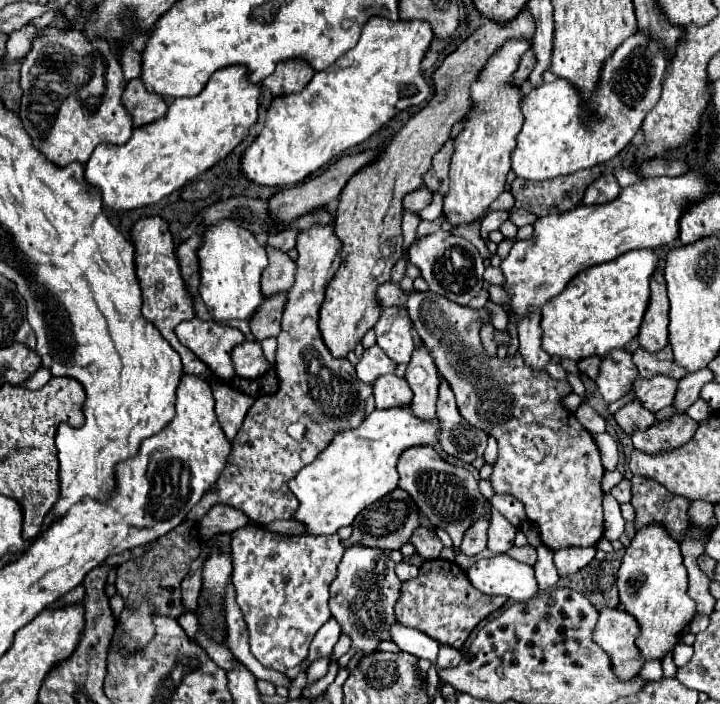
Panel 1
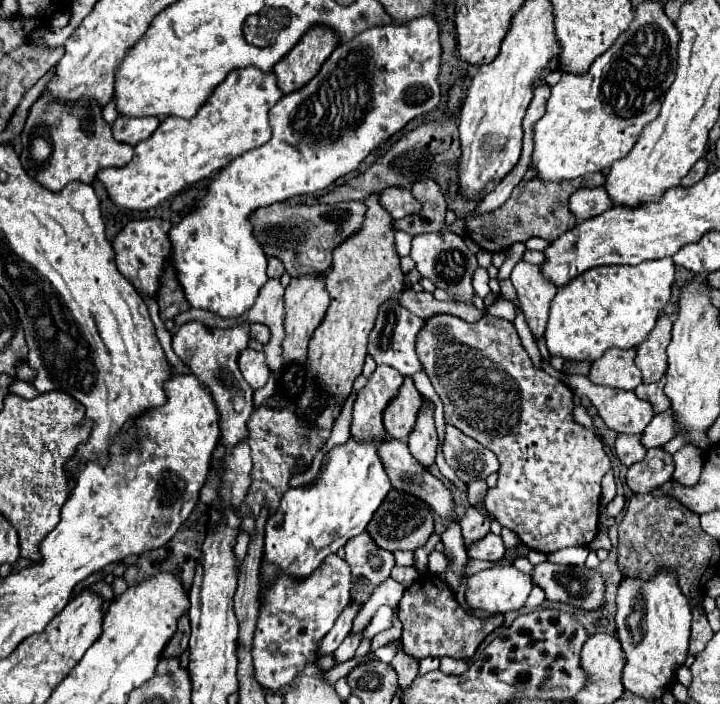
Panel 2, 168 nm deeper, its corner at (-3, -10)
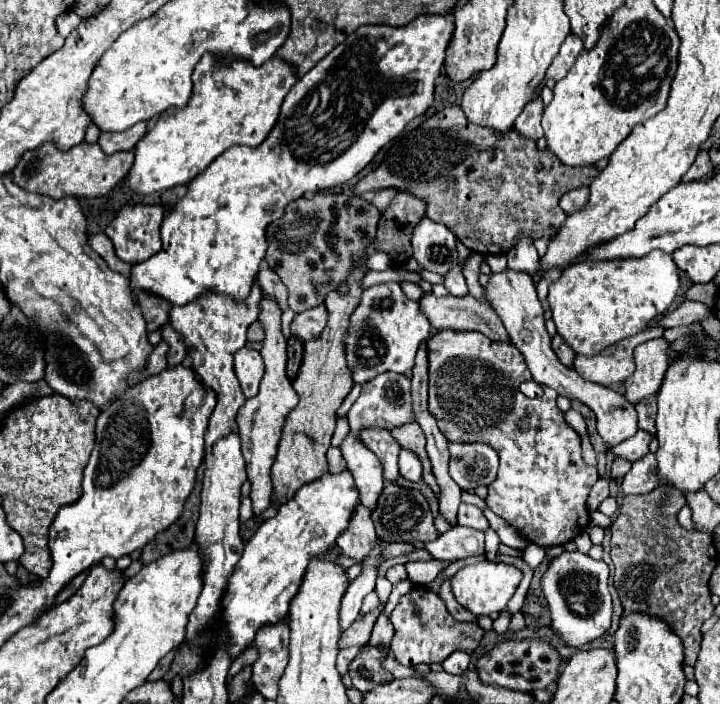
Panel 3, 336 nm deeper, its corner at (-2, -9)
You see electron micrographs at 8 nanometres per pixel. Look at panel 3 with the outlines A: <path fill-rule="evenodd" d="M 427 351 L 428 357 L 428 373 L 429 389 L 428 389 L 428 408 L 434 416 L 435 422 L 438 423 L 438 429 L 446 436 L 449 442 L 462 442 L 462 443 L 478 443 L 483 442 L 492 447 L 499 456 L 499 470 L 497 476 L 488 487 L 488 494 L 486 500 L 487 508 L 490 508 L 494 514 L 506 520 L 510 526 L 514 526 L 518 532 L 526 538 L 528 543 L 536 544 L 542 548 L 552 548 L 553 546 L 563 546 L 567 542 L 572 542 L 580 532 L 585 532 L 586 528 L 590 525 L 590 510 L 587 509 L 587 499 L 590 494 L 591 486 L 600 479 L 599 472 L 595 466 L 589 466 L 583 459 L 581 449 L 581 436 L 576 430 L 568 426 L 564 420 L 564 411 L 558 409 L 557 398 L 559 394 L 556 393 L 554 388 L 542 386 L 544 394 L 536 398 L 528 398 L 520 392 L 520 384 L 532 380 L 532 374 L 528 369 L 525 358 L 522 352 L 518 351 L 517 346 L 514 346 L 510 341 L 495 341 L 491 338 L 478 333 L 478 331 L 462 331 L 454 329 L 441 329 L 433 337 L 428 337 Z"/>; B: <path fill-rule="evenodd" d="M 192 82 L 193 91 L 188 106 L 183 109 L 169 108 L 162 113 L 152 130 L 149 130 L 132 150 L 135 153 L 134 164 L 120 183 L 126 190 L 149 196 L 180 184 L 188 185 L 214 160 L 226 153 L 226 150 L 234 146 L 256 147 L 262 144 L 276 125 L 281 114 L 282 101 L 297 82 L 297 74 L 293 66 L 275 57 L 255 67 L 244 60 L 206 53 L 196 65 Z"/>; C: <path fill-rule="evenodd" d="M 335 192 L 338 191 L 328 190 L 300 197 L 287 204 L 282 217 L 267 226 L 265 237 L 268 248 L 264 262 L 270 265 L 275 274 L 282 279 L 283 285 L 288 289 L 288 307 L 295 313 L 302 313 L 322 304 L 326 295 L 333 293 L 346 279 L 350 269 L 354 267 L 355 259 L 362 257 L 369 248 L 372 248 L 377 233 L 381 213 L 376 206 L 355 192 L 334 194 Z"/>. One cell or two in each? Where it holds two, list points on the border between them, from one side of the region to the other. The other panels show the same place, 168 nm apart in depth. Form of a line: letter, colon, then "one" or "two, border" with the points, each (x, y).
A: one
B: one
C: one

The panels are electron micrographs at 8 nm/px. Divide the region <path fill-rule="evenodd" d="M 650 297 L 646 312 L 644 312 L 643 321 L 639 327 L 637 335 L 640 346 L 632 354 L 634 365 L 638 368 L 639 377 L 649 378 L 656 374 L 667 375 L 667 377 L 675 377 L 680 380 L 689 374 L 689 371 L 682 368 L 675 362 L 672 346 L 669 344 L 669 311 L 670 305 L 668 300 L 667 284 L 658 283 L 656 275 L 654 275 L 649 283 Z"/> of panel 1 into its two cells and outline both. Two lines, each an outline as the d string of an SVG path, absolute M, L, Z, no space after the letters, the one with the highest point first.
M654 275L649 283L650 297L637 335L640 346L655 352L669 344L669 311L667 284L658 283Z
M670 344L655 352L647 351L644 347L639 346L632 354L632 360L638 368L639 377L642 378L663 374L680 380L689 374L689 371L676 364Z

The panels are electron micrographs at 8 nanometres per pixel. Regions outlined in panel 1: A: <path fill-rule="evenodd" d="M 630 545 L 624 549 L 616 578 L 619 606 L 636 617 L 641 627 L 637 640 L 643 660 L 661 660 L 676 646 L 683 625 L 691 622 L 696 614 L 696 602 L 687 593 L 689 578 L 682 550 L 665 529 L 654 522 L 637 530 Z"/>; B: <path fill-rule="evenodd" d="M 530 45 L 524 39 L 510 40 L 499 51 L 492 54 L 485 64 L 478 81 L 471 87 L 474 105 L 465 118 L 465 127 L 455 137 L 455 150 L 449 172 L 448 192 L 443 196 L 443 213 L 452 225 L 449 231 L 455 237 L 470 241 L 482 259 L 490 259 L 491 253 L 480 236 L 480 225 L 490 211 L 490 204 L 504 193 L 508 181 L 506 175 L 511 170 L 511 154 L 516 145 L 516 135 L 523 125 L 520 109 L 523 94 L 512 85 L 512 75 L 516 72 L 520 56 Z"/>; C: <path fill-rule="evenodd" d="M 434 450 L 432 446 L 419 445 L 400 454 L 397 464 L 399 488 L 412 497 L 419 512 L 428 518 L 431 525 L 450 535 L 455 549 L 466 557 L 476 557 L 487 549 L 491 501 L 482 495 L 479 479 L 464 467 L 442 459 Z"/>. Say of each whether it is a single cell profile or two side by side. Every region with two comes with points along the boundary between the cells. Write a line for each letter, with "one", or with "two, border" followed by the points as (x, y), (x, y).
A: one
B: two, border (481, 221), (476, 220), (453, 227)
C: two, border (488, 522), (485, 519), (477, 520), (462, 536), (459, 548)

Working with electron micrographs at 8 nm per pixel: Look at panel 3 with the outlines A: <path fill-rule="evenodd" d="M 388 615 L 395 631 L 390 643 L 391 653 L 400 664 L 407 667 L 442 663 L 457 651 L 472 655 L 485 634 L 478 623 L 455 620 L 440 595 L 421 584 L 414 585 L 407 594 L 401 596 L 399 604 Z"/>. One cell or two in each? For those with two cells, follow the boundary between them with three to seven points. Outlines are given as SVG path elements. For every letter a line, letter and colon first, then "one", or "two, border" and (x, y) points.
A: one

